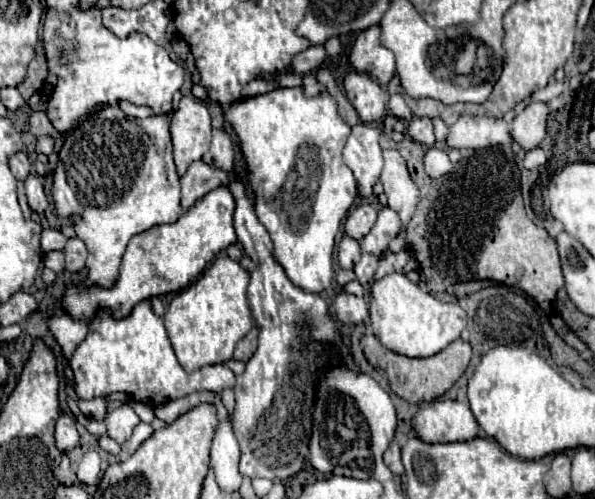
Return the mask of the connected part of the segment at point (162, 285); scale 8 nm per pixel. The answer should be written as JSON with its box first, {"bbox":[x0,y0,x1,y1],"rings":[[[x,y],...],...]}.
{"bbox":[63,160,237,320],"rings":[[[203,160],[193,162],[181,178],[181,210],[185,214],[173,224],[159,224],[131,238],[121,262],[121,278],[115,282],[113,288],[69,288],[63,298],[67,314],[73,318],[91,320],[101,306],[109,306],[117,318],[123,318],[141,300],[167,294],[169,290],[177,292],[189,286],[221,250],[225,250],[229,244],[235,244],[237,240],[233,230],[235,200],[225,186],[227,182],[229,174],[221,172],[221,168],[213,168]]]}

